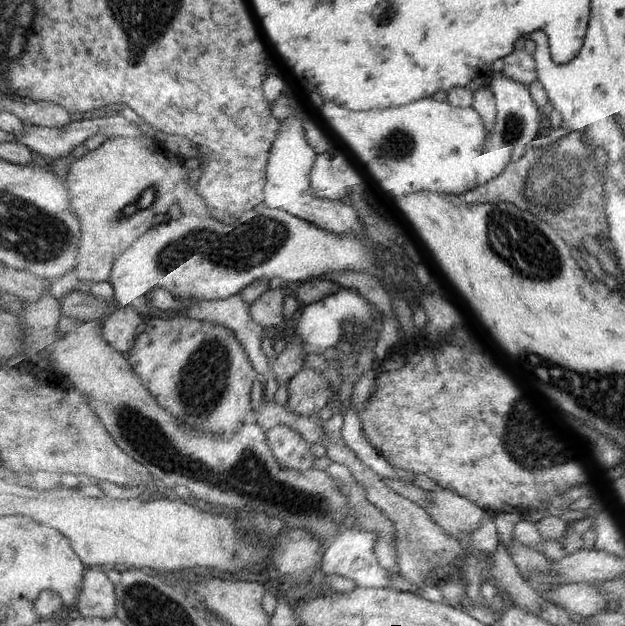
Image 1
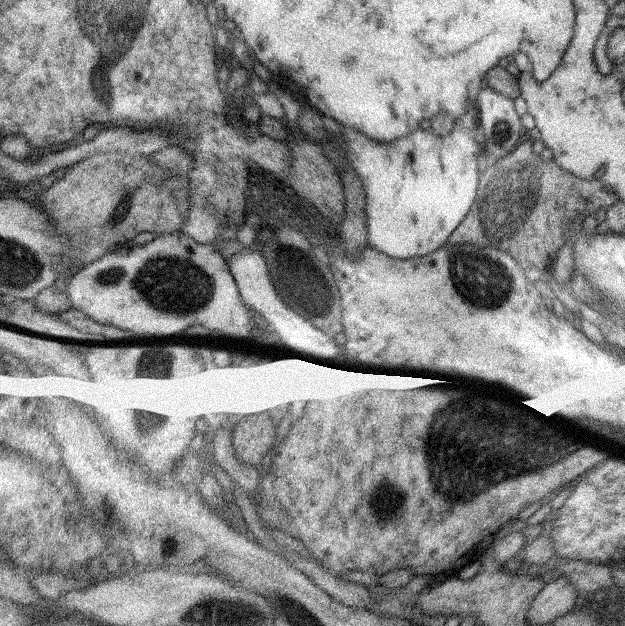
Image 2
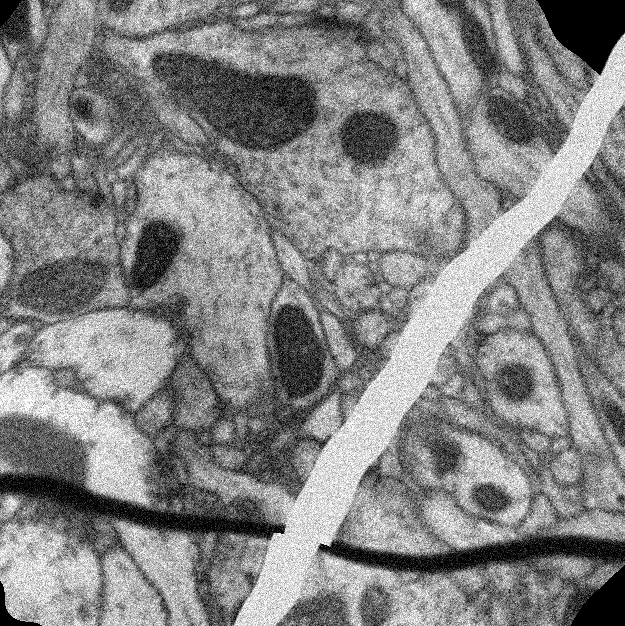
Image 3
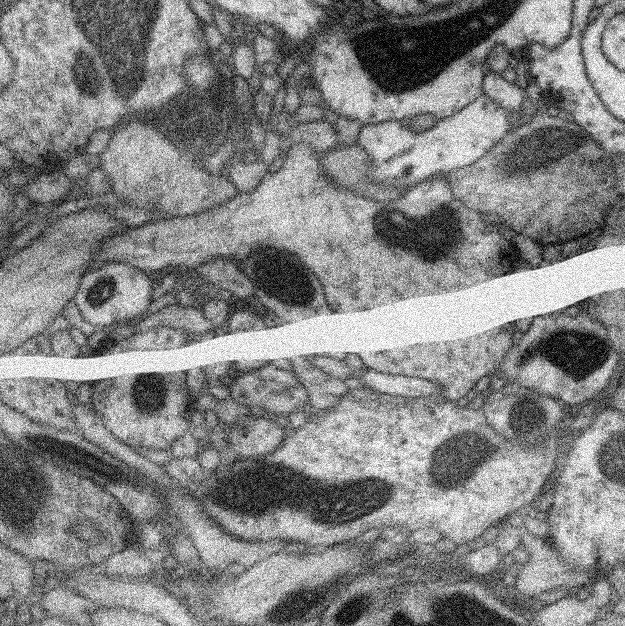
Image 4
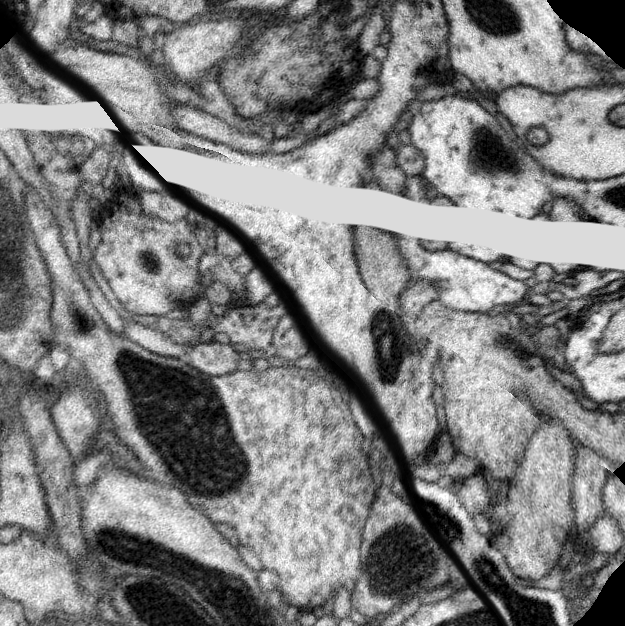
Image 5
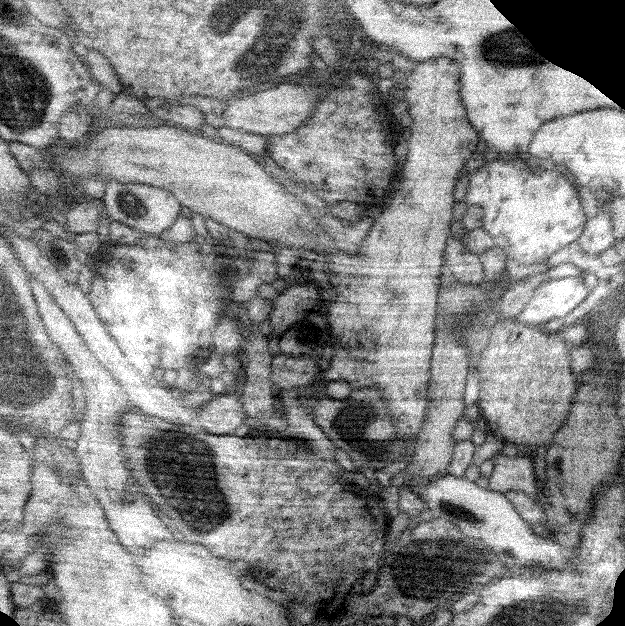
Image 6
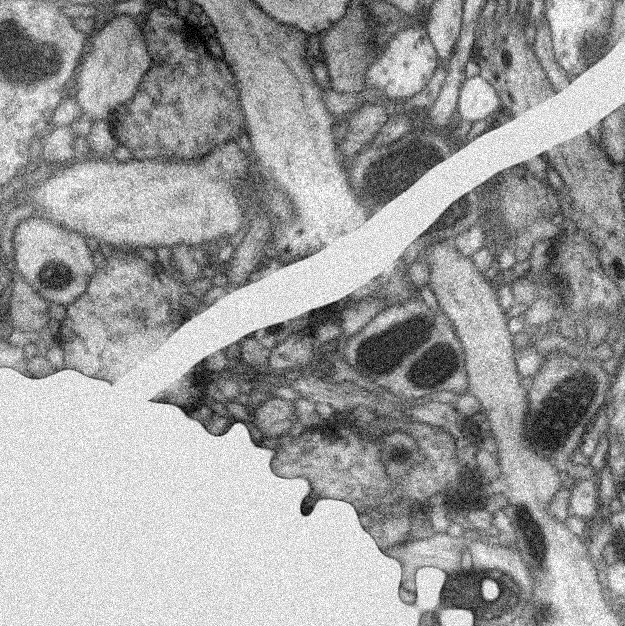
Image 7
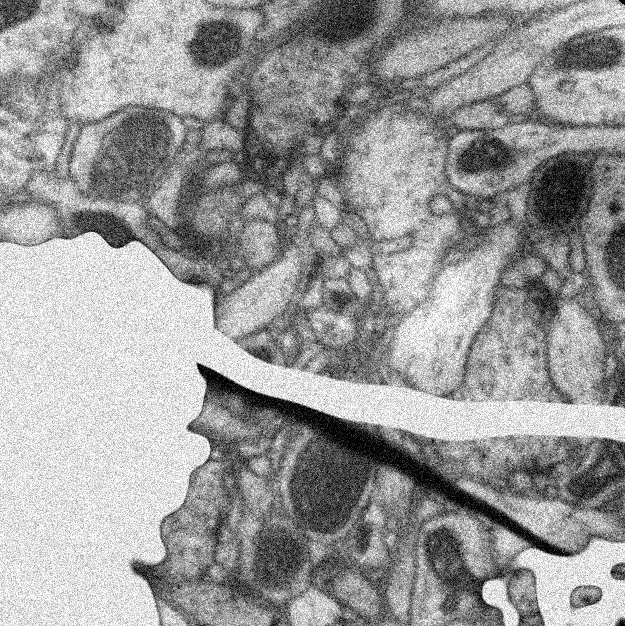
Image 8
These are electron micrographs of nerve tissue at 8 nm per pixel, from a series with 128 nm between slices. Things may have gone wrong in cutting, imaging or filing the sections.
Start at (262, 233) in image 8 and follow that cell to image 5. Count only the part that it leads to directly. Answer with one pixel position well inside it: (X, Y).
(216, 359)

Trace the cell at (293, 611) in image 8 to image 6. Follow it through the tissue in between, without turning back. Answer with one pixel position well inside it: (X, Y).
(562, 299)

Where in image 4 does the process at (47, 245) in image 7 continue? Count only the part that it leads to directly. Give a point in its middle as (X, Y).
(111, 296)

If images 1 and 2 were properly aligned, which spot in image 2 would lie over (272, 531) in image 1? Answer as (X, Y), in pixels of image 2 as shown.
(224, 596)

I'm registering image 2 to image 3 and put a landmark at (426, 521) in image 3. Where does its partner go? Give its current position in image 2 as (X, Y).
(136, 219)

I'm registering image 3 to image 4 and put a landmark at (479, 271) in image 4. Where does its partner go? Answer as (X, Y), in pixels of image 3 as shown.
(163, 209)

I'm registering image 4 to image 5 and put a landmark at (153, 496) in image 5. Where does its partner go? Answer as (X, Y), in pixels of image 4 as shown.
(312, 551)

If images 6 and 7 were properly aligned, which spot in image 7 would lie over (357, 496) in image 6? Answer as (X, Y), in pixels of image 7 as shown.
(438, 417)

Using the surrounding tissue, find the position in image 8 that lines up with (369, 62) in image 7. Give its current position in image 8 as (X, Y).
(437, 542)

